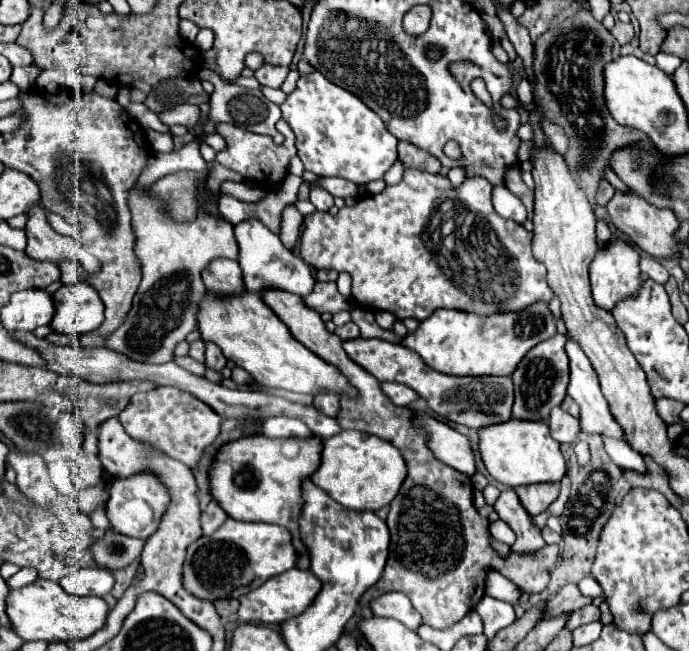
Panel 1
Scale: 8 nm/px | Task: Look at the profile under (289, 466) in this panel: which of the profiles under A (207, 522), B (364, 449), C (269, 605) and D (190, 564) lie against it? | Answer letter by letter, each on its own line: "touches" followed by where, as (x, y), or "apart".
A: touches (221, 507)
B: touches (319, 460)
C: touches (301, 568)
D: touches (272, 524)

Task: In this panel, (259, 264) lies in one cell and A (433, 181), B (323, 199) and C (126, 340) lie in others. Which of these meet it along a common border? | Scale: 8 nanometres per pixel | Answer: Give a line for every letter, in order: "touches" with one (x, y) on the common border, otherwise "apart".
A: touches (306, 263)
B: apart
C: touches (236, 242)

